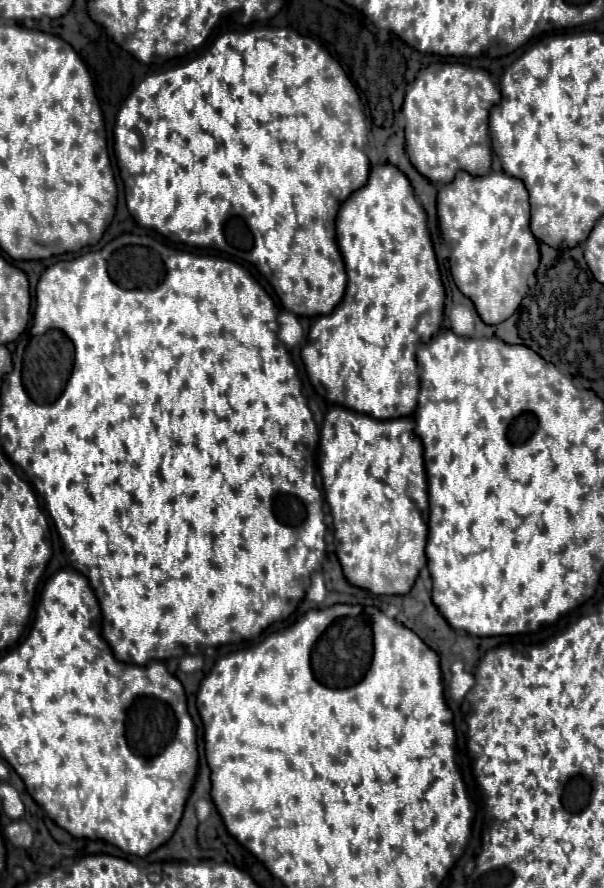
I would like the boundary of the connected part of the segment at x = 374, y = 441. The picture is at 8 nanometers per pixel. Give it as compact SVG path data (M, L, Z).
M335 406L321 424L319 474L323 478L325 500L333 516L335 554L349 584L373 594L407 594L419 570L425 566L427 522L427 476L423 470L423 446L415 436L413 418L375 420L365 414Z

